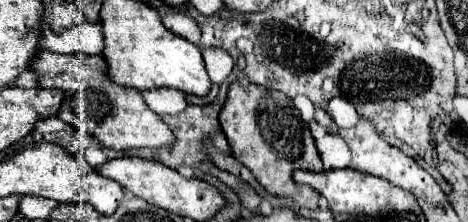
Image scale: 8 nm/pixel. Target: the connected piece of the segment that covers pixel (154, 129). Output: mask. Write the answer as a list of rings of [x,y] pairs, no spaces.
[[[44,50],[38,52],[32,68],[40,74],[42,88],[58,88],[66,94],[60,110],[62,118],[74,122],[80,132],[92,134],[102,146],[110,150],[160,150],[174,144],[168,124],[164,124],[164,120],[146,106],[142,94],[134,88],[122,88],[108,78],[104,58],[88,54],[56,54]]]

